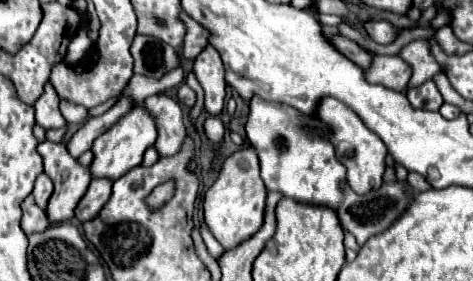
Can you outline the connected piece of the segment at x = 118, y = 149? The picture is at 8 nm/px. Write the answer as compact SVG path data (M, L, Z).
M134 106L128 114L124 114L124 118L120 118L108 132L104 132L92 146L94 150L94 162L90 166L90 172L94 178L110 178L110 180L118 180L120 176L124 176L128 170L132 170L134 166L138 166L142 162L144 152L154 146L158 138L158 128L154 118L148 114L148 110L144 106Z

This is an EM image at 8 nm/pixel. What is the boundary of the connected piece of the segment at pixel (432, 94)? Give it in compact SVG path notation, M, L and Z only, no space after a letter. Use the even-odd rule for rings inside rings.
M426 80L420 86L412 86L406 90L406 96L414 108L423 108L431 111L438 111L444 100L438 92L436 84L432 80Z

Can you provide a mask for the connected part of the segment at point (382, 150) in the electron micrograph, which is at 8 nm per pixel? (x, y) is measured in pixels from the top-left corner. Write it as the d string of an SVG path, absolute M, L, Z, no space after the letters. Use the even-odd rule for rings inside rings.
M326 98L318 106L318 120L324 120L332 128L332 144L336 148L336 158L346 168L346 184L356 194L368 194L370 190L378 190L382 186L382 176L386 172L386 144L378 138L378 134L370 132L368 126L354 116L354 110L350 110L346 104Z

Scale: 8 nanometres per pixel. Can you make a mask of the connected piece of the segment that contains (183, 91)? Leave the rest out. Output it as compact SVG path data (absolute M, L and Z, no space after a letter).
M180 84L180 88L178 88L178 92L176 92L176 98L184 104L184 106L194 106L194 102L196 102L196 94L186 86L186 84Z

